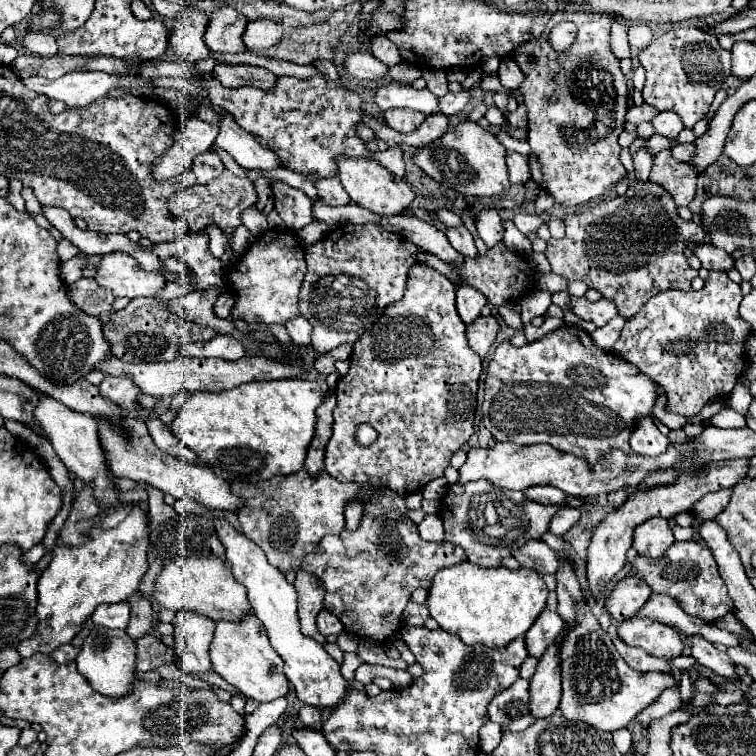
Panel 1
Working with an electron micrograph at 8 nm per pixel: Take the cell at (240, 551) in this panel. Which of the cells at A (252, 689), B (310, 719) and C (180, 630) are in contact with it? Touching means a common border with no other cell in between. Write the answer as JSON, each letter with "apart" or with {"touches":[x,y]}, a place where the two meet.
{"A":{"touches":[272,647]},"B":{"touches":[314,705]},"C":"apart"}

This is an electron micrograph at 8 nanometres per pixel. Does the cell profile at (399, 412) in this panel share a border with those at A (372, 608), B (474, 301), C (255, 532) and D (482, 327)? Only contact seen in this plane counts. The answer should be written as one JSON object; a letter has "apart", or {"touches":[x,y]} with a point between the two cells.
{"A":{"touches":[387,489]},"B":{"touches":[455,307]},"C":{"touches":[341,481]},"D":{"touches":[469,344]}}

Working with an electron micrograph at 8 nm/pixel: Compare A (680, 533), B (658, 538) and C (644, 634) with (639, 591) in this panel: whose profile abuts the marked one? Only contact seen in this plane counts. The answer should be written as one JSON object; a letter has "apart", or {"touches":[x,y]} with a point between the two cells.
{"A":"apart","B":"apart","C":{"touches":[626,619]}}

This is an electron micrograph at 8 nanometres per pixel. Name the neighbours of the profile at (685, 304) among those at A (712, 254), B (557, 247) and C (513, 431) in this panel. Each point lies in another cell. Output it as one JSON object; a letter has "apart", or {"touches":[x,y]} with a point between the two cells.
{"A":{"touches":[718,270]},"B":{"touches":[657,293]},"C":{"touches":[634,366]}}

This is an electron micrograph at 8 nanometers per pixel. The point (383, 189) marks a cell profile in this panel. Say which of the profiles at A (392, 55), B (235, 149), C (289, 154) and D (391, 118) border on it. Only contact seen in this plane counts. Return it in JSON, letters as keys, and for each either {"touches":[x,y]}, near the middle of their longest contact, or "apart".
{"A":"apart","B":"apart","C":{"touches":[369,159]},"D":"apart"}

